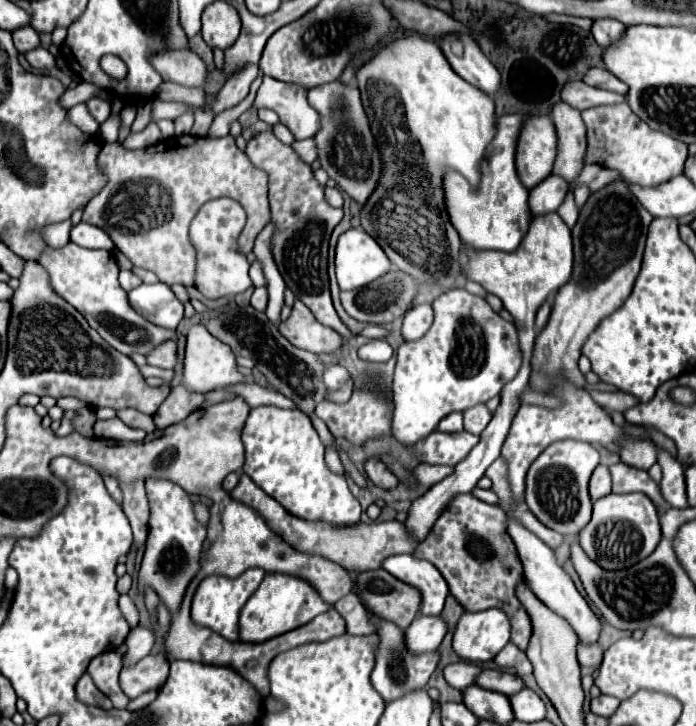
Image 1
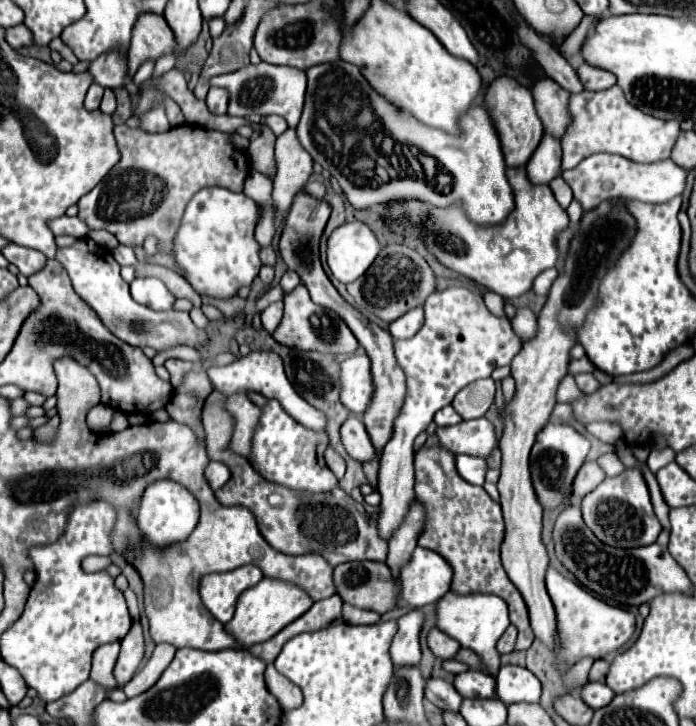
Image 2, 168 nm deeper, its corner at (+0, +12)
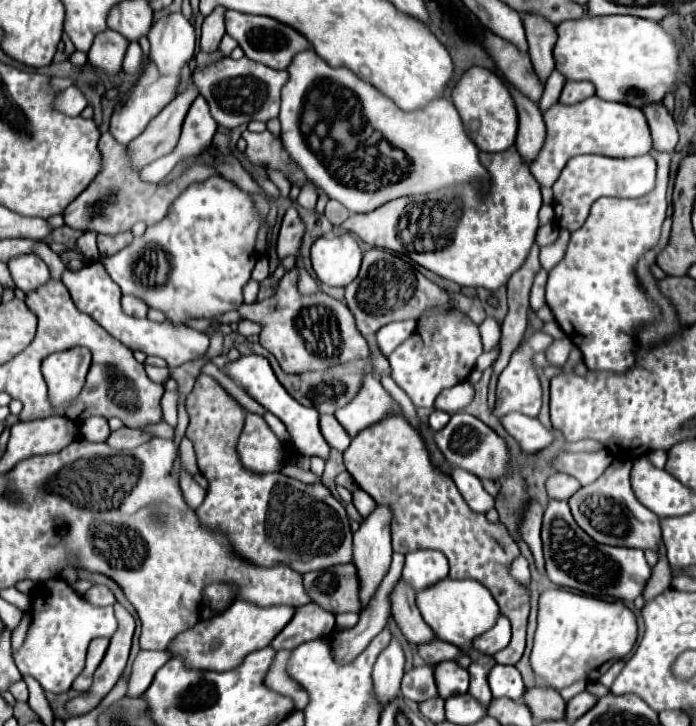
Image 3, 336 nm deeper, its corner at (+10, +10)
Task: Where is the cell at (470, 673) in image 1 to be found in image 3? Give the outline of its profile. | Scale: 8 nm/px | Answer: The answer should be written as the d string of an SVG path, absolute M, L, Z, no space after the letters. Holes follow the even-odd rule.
M401 582L397 584L397 590L393 590L393 618L397 622L397 626L401 628L403 636L419 646L419 644L427 644L435 640L433 630L423 622L417 606L415 606L415 596L409 594L409 590L405 590L405 586L401 586Z

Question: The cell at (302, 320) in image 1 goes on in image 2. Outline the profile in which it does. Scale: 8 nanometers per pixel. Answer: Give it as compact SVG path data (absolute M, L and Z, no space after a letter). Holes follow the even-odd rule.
M299 284L293 292L289 292L283 302L285 302L285 314L283 314L281 324L273 332L275 340L279 340L279 344L285 344L285 346L297 348L297 350L315 350L315 352L323 352L323 354L335 354L335 356L357 352L359 342L355 342L355 336L347 328L343 318L323 306L313 304L313 300L309 298L309 292L303 284Z

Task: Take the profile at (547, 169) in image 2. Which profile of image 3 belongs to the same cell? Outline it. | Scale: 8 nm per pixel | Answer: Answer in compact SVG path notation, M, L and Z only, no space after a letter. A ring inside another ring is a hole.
M509 86L515 102L517 102L517 112L521 114L521 130L517 134L517 152L521 154L525 164L533 164L545 144L545 122L543 122L543 114L539 110L539 106L529 104L529 100L523 94L517 94L517 90L513 90L513 86Z

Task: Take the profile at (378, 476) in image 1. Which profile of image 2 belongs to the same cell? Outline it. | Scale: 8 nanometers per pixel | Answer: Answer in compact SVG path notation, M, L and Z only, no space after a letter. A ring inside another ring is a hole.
M349 416L341 424L341 442L347 454L359 462L367 462L375 458L375 448L371 444L371 438L357 416Z

